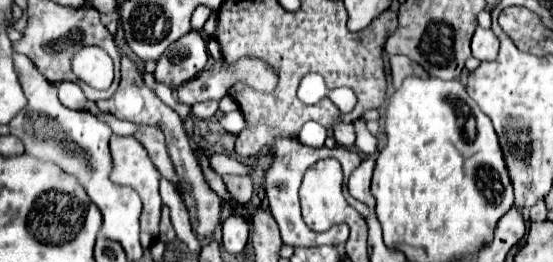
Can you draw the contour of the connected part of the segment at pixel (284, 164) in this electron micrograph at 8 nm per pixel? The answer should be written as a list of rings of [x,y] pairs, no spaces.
[[[279,138],[277,142],[273,142],[273,154],[271,154],[271,164],[269,168],[265,170],[265,194],[267,194],[267,200],[269,200],[269,210],[273,214],[273,218],[277,220],[279,228],[281,228],[281,236],[283,236],[283,242],[289,244],[289,246],[321,246],[321,244],[329,244],[329,246],[339,246],[339,244],[345,244],[347,238],[349,238],[349,226],[347,224],[337,224],[337,226],[331,226],[329,230],[325,232],[313,232],[309,230],[309,226],[303,222],[301,218],[301,208],[299,208],[299,186],[301,186],[301,180],[303,180],[303,174],[309,166],[313,166],[317,160],[321,158],[337,158],[343,166],[343,174],[345,174],[345,184],[343,184],[343,194],[347,198],[347,202],[363,216],[367,218],[371,214],[371,210],[355,200],[349,192],[347,192],[347,178],[349,174],[361,164],[361,156],[355,152],[355,150],[349,150],[349,148],[343,148],[343,146],[337,146],[333,150],[329,148],[311,148],[311,146],[305,146],[301,144],[299,140],[295,138]]]

